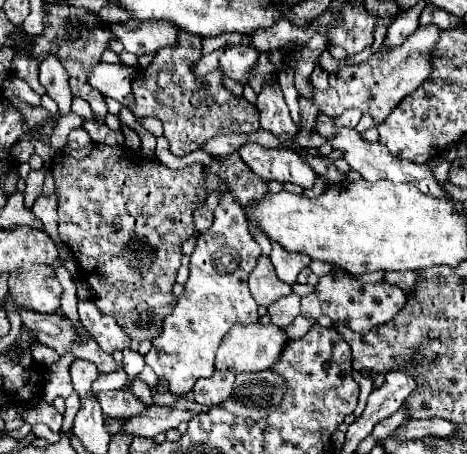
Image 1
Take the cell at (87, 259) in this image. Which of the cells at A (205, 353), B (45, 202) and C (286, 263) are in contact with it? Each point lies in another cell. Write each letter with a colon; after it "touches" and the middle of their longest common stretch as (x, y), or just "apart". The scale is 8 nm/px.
A: touches (164, 318)
B: touches (58, 216)
C: apart

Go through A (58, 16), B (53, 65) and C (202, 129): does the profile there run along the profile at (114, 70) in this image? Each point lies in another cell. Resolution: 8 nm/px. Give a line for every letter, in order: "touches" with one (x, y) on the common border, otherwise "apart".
A: touches (90, 85)
B: apart
C: touches (131, 87)

